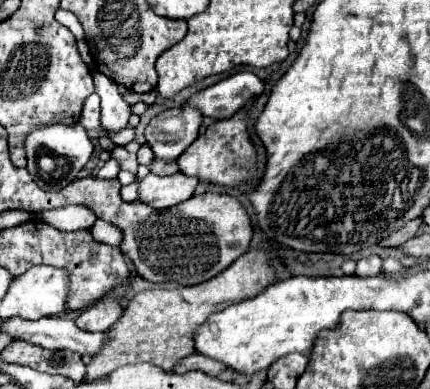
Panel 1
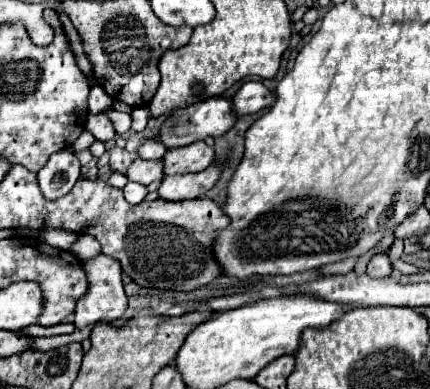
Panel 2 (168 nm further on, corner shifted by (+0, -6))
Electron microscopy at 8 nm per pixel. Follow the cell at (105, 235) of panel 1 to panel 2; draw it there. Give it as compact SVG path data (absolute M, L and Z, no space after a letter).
M79 235L79 239L75 241L75 245L69 249L71 253L75 253L79 259L87 261L87 259L93 259L95 255L101 253L101 247L99 247L99 241L91 235Z

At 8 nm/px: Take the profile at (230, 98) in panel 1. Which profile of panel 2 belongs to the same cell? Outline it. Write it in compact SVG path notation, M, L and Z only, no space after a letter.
M245 81L241 89L235 93L235 97L231 99L231 105L233 105L235 117L243 117L273 105L273 99L275 97L261 81Z

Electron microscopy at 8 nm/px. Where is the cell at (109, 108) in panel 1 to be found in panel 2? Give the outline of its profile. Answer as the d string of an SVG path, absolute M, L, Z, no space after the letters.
M101 113L101 115L95 115L95 117L89 117L87 119L87 125L85 125L93 135L95 139L99 141L109 141L113 139L117 133L115 133L115 127L113 127L113 121L109 117L109 113Z

